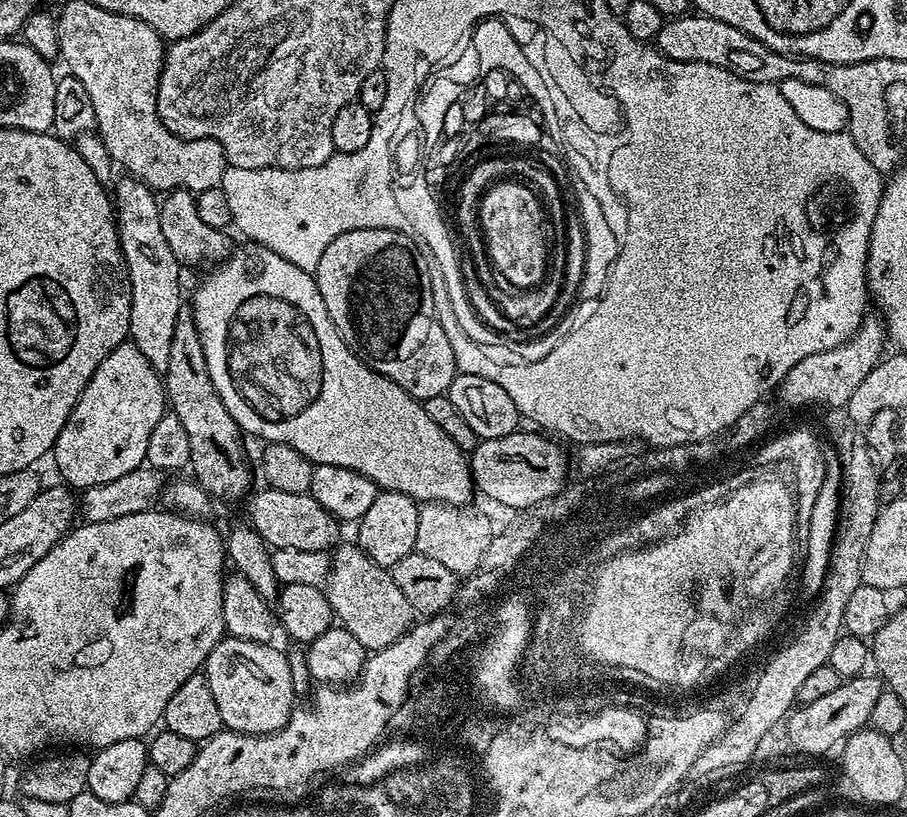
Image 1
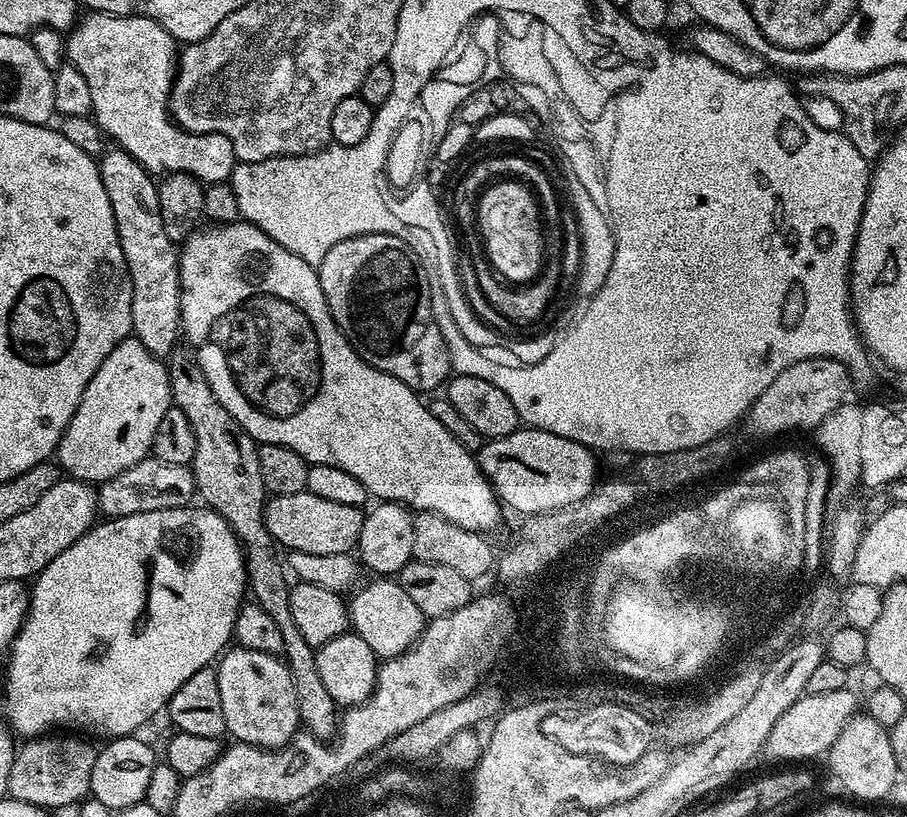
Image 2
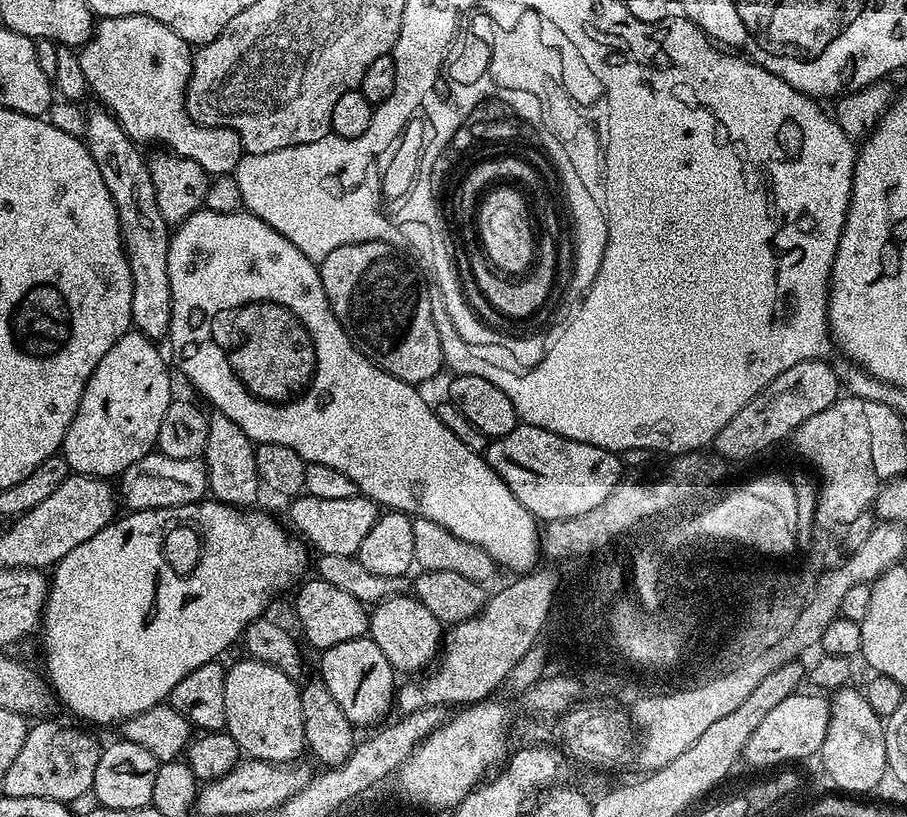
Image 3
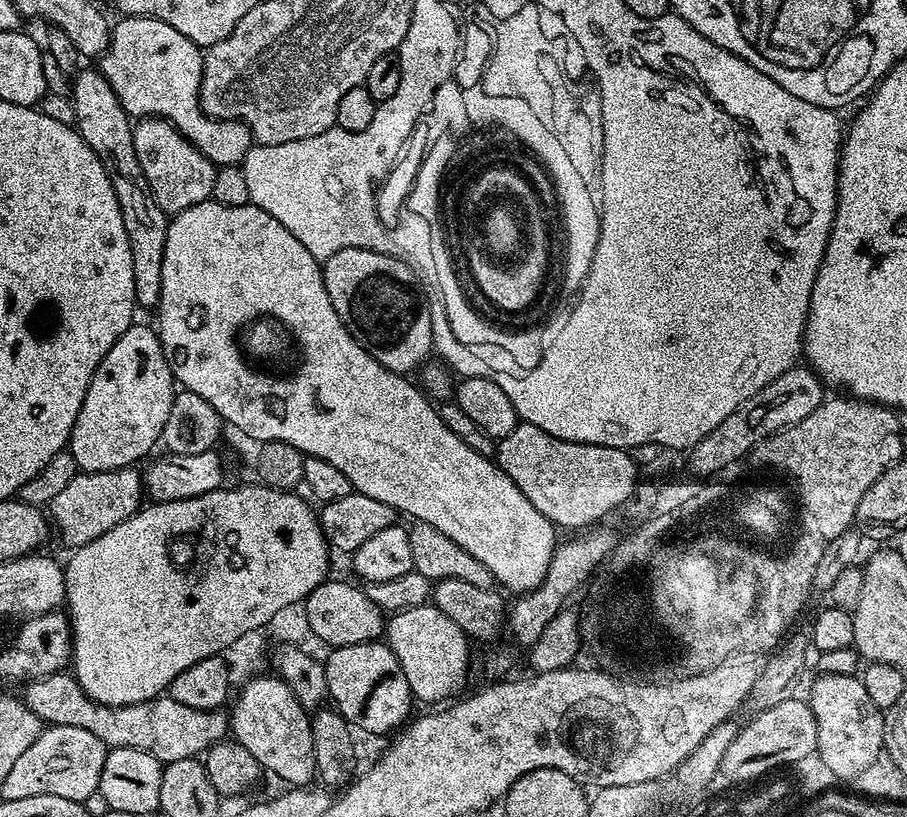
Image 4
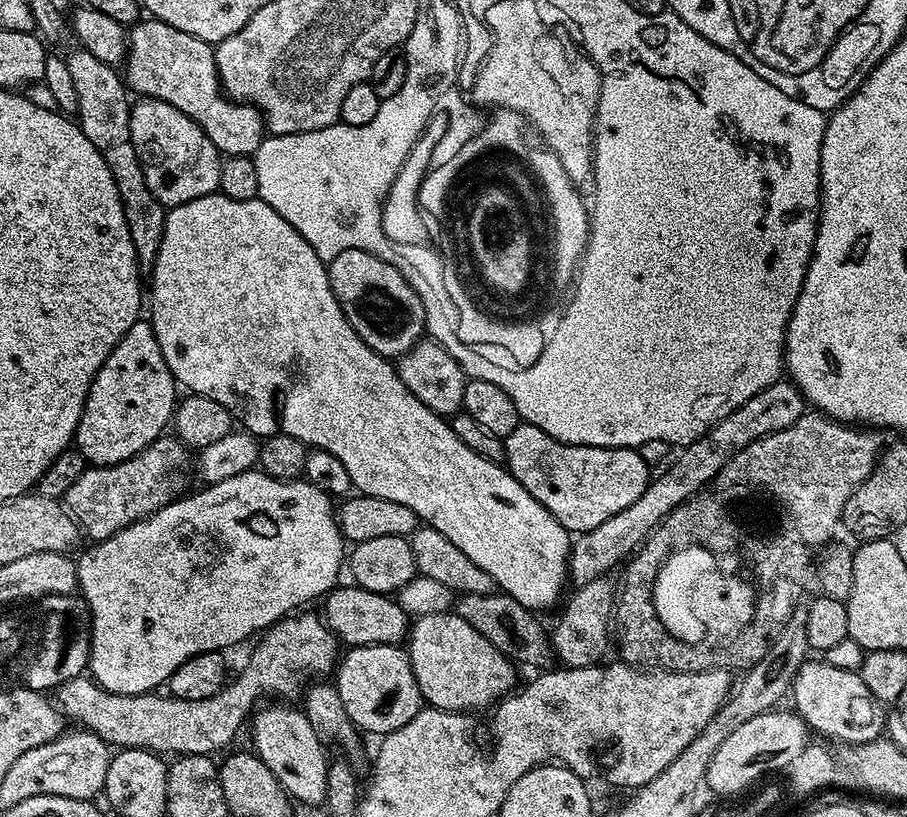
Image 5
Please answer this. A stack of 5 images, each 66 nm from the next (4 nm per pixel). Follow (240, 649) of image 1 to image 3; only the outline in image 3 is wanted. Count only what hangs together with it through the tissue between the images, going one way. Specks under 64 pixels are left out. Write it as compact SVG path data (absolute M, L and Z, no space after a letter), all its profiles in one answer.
M243 658L236 665L231 665L226 674L226 722L224 728L233 736L234 742L240 747L245 757L254 760L264 760L268 764L290 764L305 755L306 730L302 726L302 702L297 681L288 677L282 670L274 666Z

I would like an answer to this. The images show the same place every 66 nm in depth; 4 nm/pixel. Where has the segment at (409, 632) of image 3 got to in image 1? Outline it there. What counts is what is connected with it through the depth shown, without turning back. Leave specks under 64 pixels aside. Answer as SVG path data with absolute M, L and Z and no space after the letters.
M355 543L343 544L332 556L332 575L326 585L335 619L350 630L366 650L388 647L414 624L410 602L406 602L402 590L398 590L389 569L375 564Z

